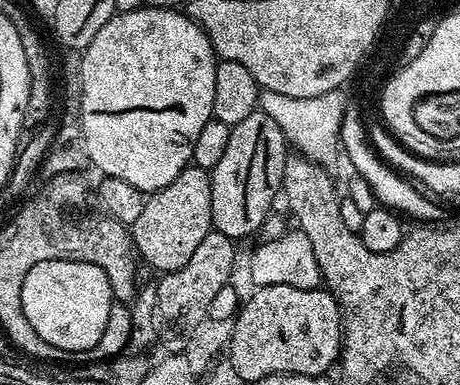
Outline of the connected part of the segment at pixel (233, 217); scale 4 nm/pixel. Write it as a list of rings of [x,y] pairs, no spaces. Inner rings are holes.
[[[262,109],[233,126],[220,164],[210,171],[213,229],[235,240],[257,235],[262,221],[275,209],[274,197],[279,197],[282,188],[287,157],[288,143],[280,124]]]

